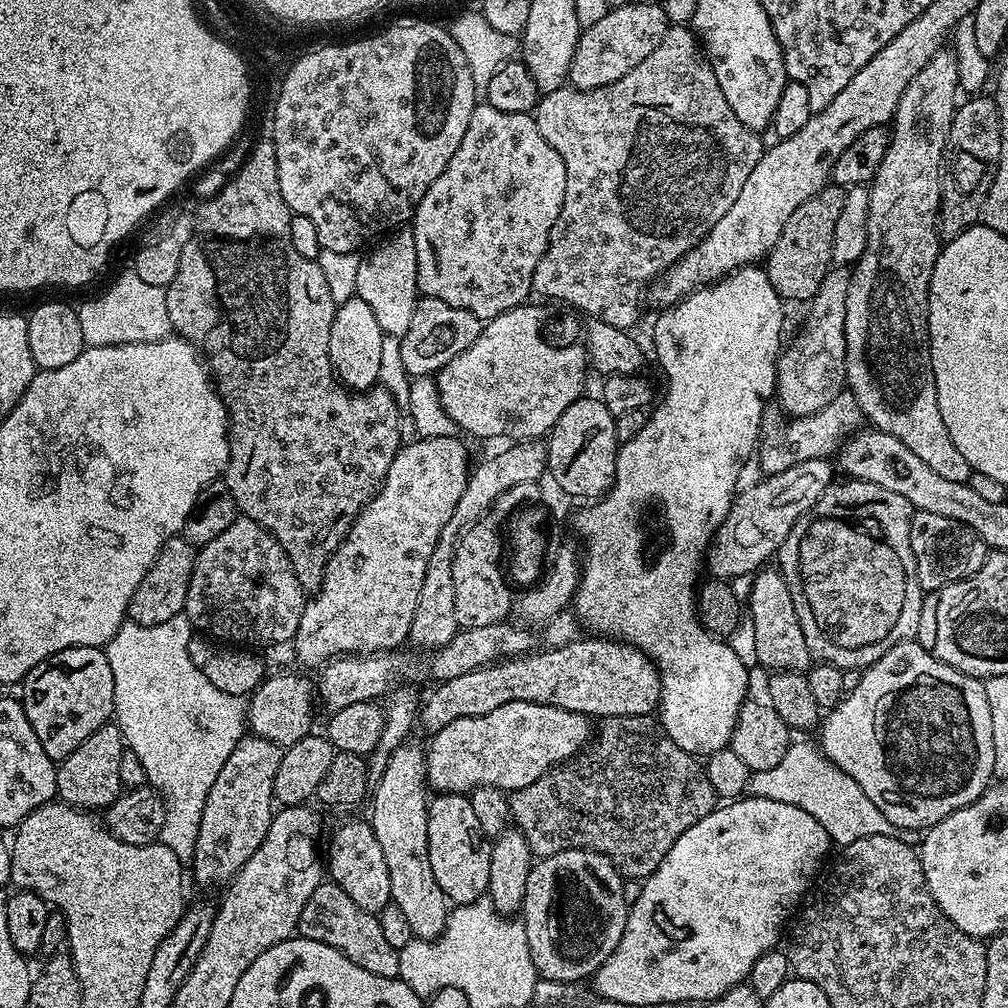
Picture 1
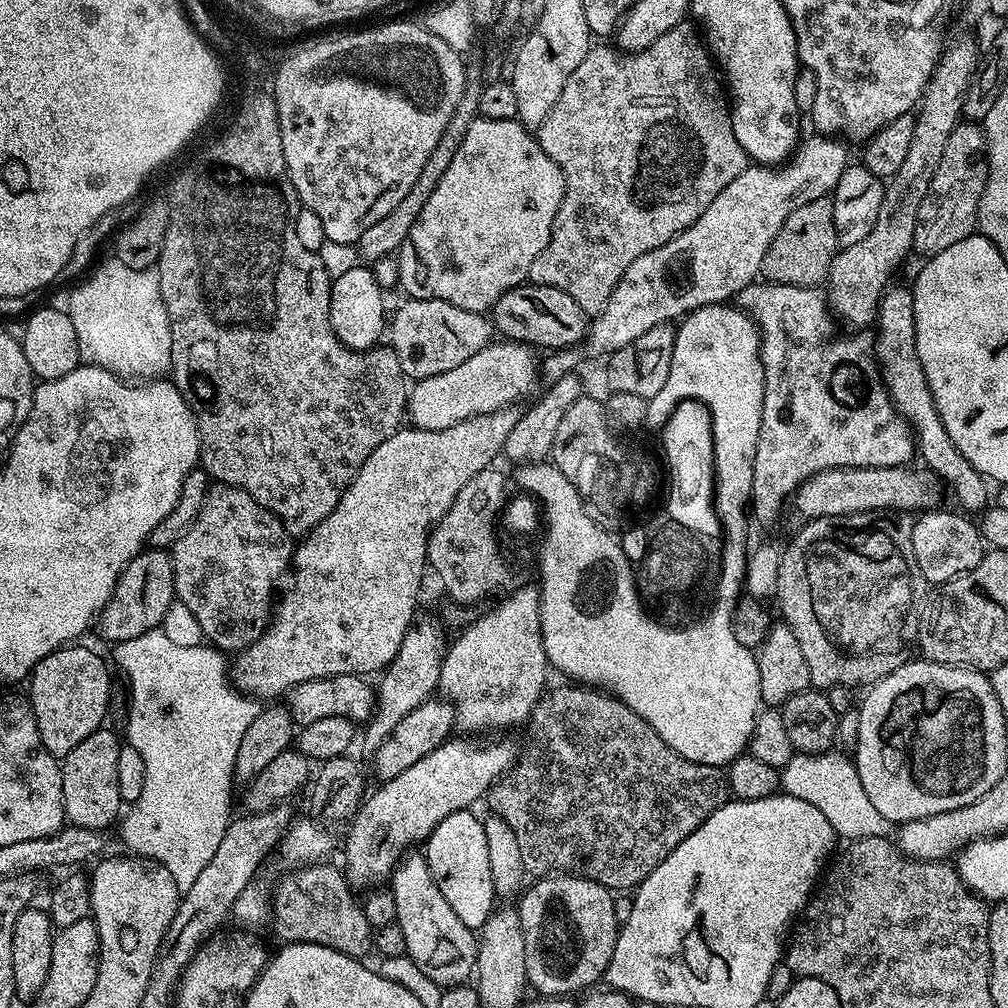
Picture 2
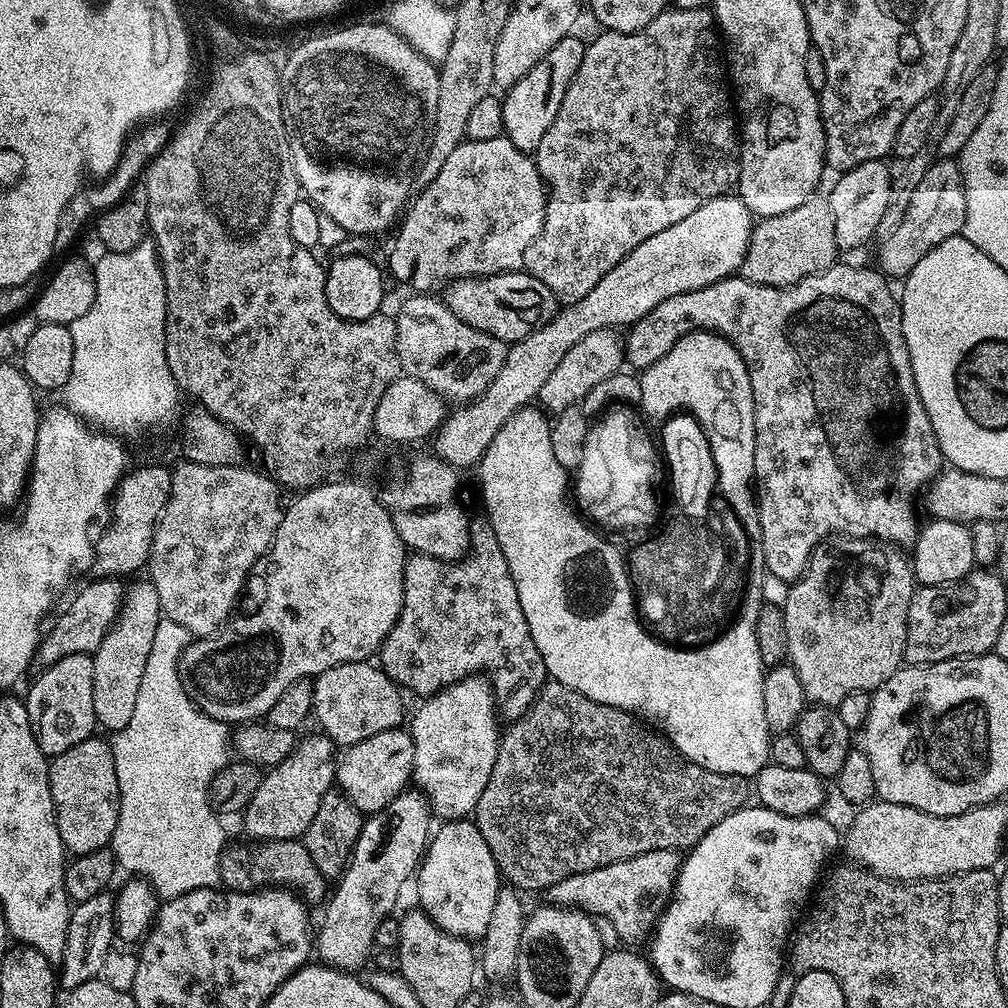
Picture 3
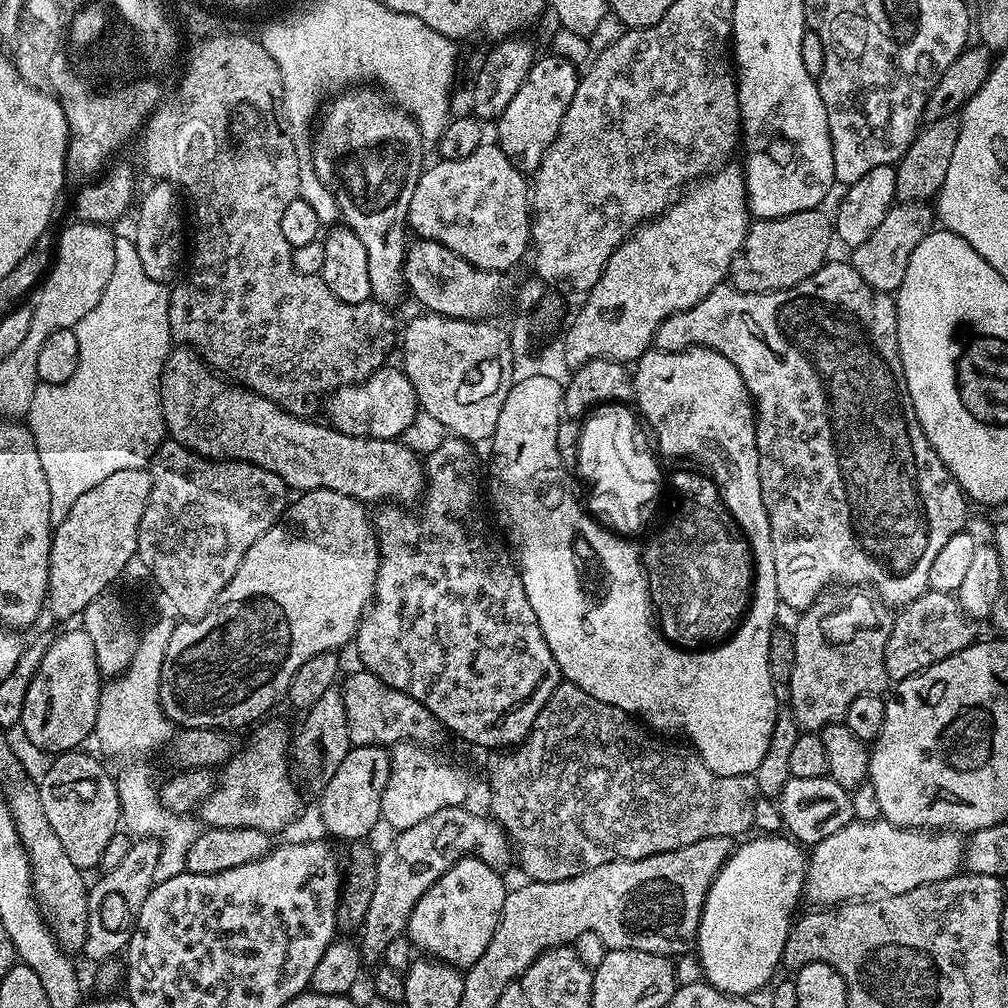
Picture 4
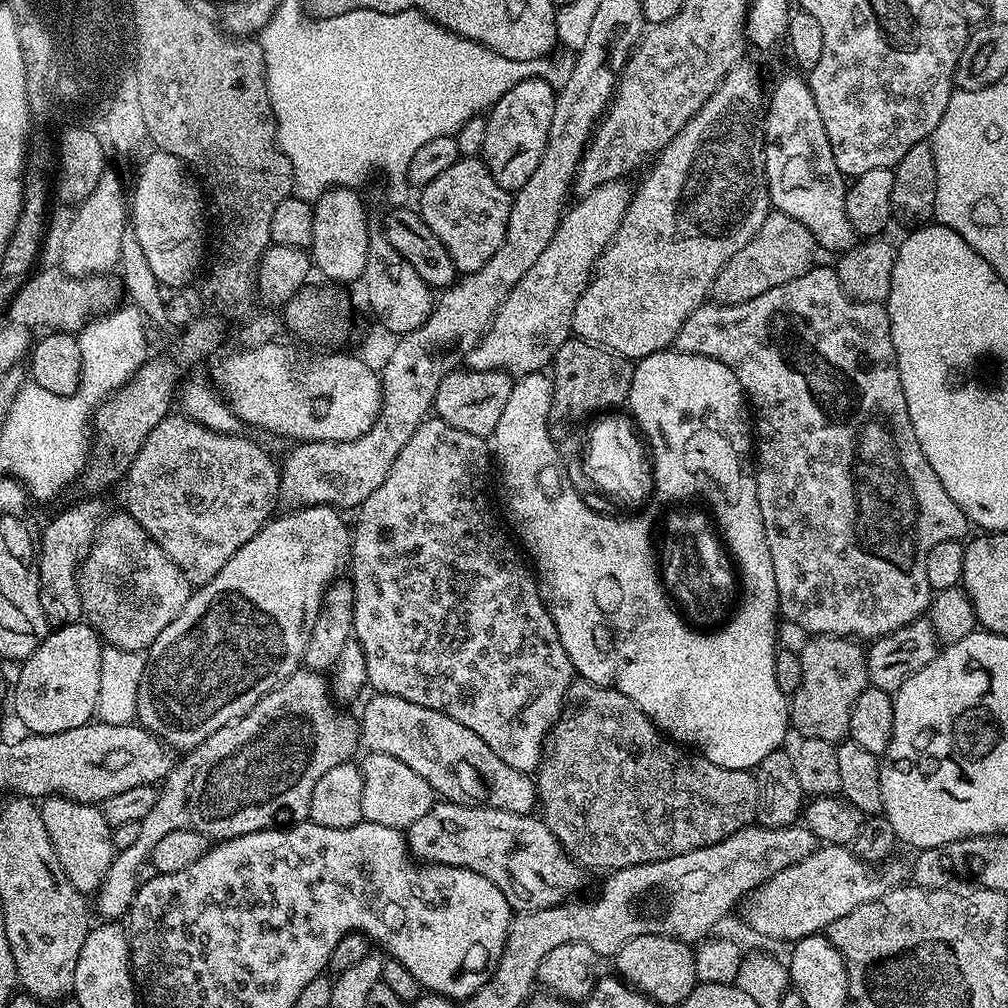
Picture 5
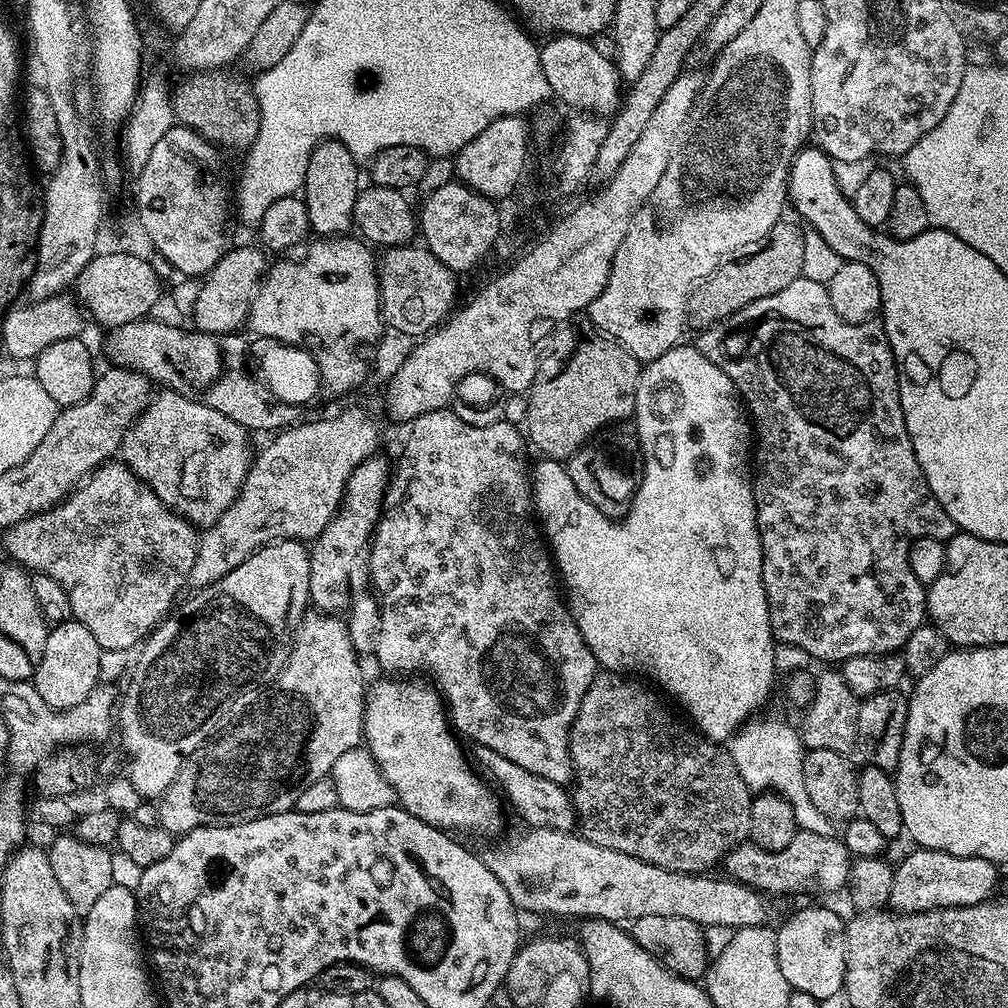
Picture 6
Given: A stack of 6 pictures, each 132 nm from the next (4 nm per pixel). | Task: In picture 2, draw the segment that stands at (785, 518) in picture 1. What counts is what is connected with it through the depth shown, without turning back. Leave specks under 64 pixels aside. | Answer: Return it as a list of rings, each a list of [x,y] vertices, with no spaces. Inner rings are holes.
[[[901,466],[898,468],[831,468],[825,472],[819,472],[811,476],[806,483],[801,484],[791,497],[791,507],[796,507],[796,512],[801,516],[801,521],[807,522],[817,520],[823,516],[853,516],[855,512],[882,512],[885,510],[895,510],[897,512],[915,513],[917,510],[936,510],[941,507],[940,504],[940,488],[942,489],[942,481],[935,472],[930,471],[927,466],[919,466],[920,468],[912,468],[913,466]]]

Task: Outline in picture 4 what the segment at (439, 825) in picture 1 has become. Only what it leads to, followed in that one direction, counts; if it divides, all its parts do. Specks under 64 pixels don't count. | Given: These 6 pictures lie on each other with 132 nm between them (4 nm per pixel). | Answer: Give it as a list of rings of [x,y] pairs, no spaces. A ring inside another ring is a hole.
[[[463,856],[454,864],[414,906],[410,914],[408,931],[409,940],[421,953],[431,959],[441,960],[454,968],[466,970],[482,954],[486,954],[486,946],[490,946],[490,938],[494,938],[494,930],[500,921],[504,899],[509,889],[504,888],[504,880],[499,871],[476,856]]]

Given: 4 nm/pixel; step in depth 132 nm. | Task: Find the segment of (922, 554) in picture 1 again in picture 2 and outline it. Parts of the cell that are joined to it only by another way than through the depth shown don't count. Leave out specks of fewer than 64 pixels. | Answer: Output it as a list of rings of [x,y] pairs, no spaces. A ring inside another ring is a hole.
[[[924,510],[915,517],[912,526],[914,558],[918,558],[918,570],[922,570],[929,585],[945,584],[956,576],[966,574],[982,562],[986,551],[983,532],[967,515],[945,510]]]

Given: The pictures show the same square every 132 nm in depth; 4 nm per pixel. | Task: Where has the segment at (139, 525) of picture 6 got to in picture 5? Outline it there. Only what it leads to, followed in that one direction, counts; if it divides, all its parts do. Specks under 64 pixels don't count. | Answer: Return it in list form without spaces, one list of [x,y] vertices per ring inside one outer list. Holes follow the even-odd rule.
[[[120,510],[107,520],[108,517],[99,525],[96,538],[78,568],[80,607],[87,623],[95,628],[97,636],[107,647],[144,652],[151,648],[158,634],[178,618],[194,588],[184,577],[184,571],[168,557],[162,546],[158,546],[158,542],[148,537],[146,530],[138,526],[128,511]]]

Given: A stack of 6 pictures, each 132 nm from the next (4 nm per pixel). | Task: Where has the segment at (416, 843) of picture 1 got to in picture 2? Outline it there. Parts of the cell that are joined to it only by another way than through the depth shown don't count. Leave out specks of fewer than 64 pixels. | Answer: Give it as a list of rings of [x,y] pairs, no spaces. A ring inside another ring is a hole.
[[[412,850],[396,866],[390,877],[390,891],[396,907],[396,925],[406,937],[406,955],[430,978],[441,986],[463,984],[473,979],[476,971],[478,936],[454,914],[450,902],[442,898],[442,890],[434,882],[423,851]]]

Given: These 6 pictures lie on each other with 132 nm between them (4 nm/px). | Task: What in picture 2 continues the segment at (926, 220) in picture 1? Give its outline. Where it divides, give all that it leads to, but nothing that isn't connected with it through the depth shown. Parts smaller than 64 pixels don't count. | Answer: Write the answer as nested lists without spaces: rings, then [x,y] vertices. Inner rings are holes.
[[[889,287],[880,298],[880,305],[874,317],[874,339],[876,342],[876,359],[880,365],[880,377],[884,379],[884,388],[892,399],[892,405],[914,430],[914,448],[921,456],[923,463],[940,477],[945,485],[952,487],[959,507],[965,513],[980,514],[989,507],[989,481],[966,458],[962,452],[950,442],[946,428],[934,406],[930,388],[926,382],[926,374],[922,362],[916,357],[916,331],[914,330],[914,302],[912,293],[907,287]]]

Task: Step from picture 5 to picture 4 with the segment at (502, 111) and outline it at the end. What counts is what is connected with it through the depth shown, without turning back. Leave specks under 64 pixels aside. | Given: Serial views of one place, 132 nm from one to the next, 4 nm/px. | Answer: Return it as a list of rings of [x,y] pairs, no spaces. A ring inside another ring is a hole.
[[[547,54],[535,61],[528,71],[526,82],[514,94],[510,106],[495,121],[495,139],[501,150],[514,162],[514,166],[522,173],[532,174],[540,167],[546,150],[554,142],[558,130],[562,126],[562,118],[574,98],[574,90],[578,86],[580,76],[577,65],[566,57]]]

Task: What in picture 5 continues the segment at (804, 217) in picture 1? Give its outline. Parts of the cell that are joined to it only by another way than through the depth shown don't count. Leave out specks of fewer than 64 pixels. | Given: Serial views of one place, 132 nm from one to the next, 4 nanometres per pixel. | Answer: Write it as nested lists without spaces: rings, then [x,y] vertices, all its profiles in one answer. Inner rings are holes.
[[[772,210],[762,222],[758,234],[718,274],[712,283],[711,299],[717,304],[741,304],[750,302],[750,298],[758,298],[758,294],[766,294],[766,290],[774,290],[774,286],[782,286],[786,282],[794,282],[794,278],[802,278],[814,266],[812,260],[818,253],[816,239],[794,218]]]

